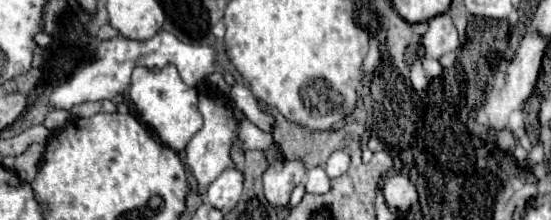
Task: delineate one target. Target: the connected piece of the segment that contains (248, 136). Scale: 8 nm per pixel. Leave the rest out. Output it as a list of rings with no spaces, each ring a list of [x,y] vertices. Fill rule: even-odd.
[[[241,125],[241,139],[245,149],[263,149],[263,151],[269,149],[271,141],[267,141],[267,135],[271,133],[263,133],[255,125]]]

